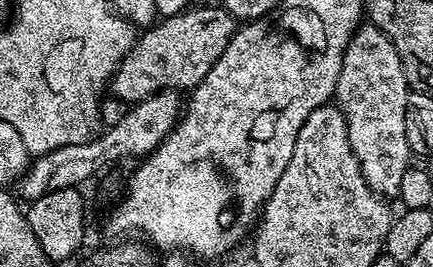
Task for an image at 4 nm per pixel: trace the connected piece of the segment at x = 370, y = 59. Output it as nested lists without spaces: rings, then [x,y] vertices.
[[[363,25],[346,49],[340,68],[336,105],[346,117],[348,140],[364,172],[364,180],[383,196],[397,195],[404,172],[412,162],[408,136],[404,132],[404,116],[411,93],[392,40],[388,40],[386,33],[377,26]]]

